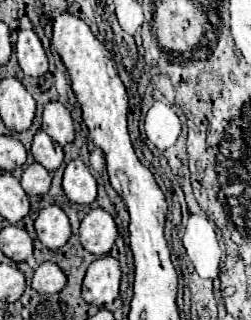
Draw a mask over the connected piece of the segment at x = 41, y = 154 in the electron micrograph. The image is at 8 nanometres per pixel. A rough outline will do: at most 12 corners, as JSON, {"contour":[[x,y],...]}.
{"contour":[[43,130],[35,134],[35,162],[55,172],[63,164],[63,148]]}

